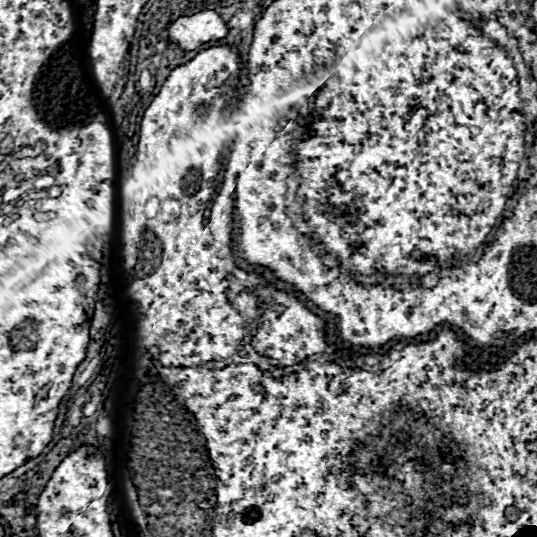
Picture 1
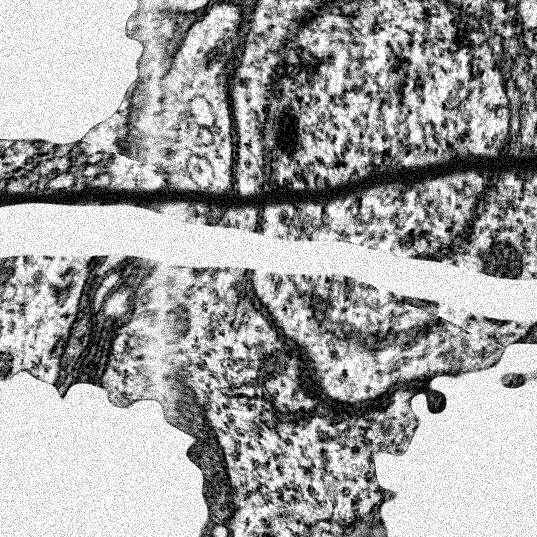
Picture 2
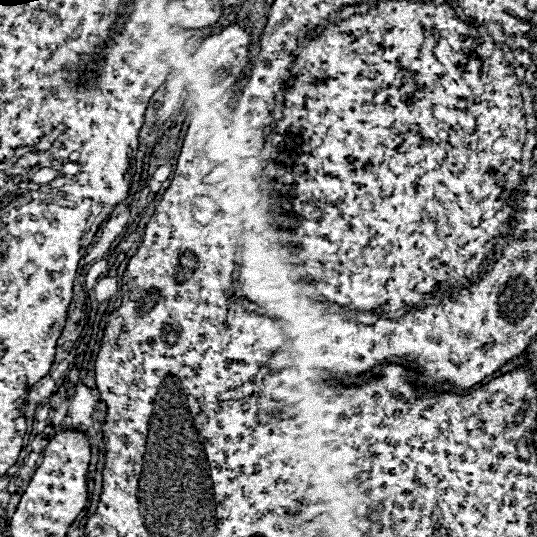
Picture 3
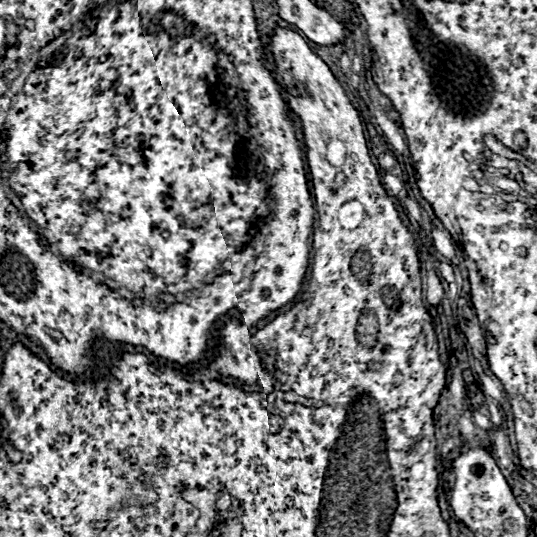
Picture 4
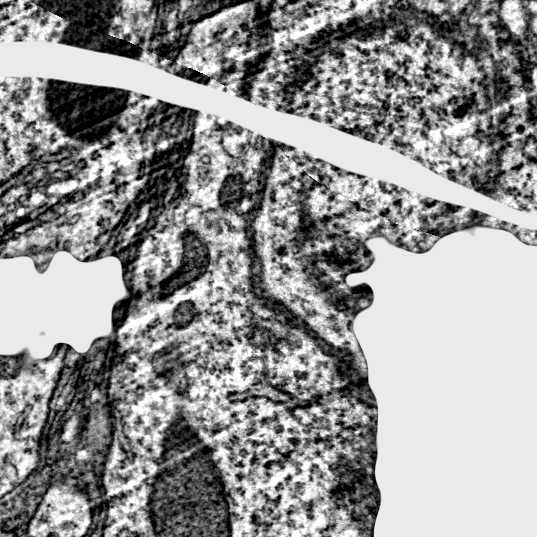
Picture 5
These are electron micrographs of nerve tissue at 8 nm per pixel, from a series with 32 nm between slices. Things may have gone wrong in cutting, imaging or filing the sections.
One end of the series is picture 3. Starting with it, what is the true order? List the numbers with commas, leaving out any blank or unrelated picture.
3, 2, 4, 1, 5

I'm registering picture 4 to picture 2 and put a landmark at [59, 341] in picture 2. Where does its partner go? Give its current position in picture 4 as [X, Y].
[487, 326]

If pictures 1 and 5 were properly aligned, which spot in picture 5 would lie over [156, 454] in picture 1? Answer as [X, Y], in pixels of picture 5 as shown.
[175, 494]

